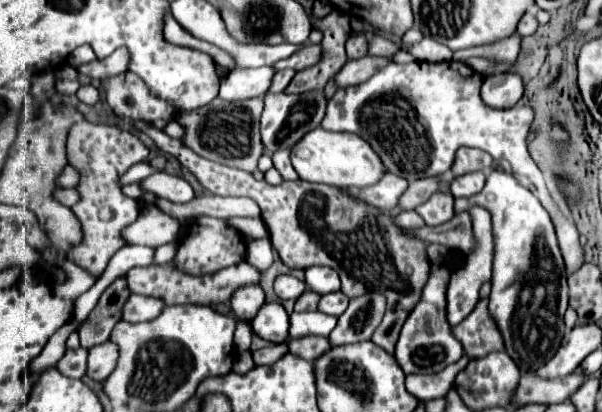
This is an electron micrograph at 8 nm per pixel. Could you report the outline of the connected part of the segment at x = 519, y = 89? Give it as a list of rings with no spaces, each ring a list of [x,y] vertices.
[[[512,72],[494,74],[484,78],[482,84],[482,100],[492,108],[510,108],[524,94],[524,82],[520,76]]]

